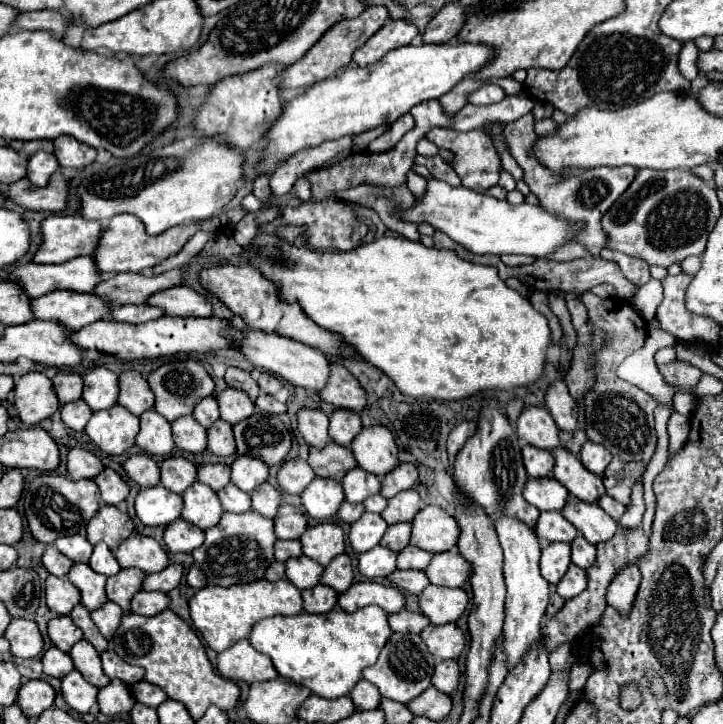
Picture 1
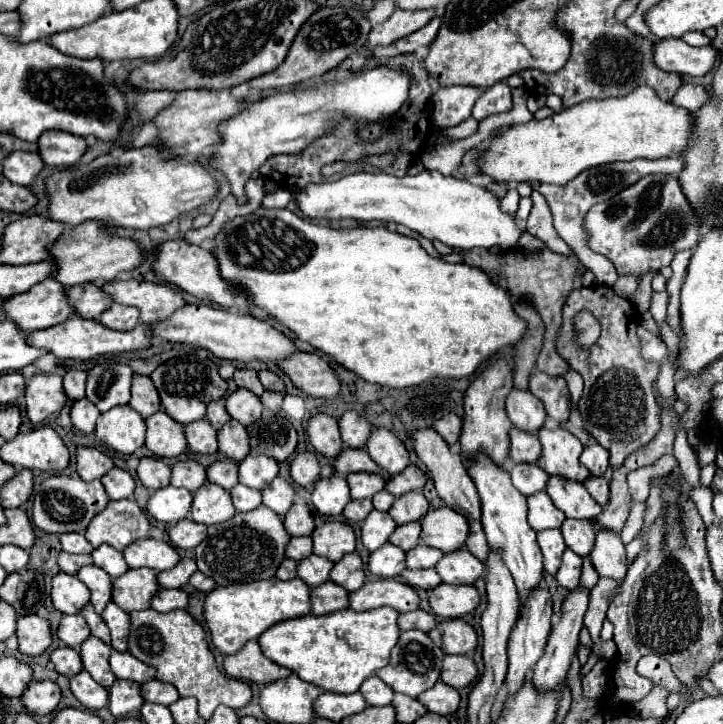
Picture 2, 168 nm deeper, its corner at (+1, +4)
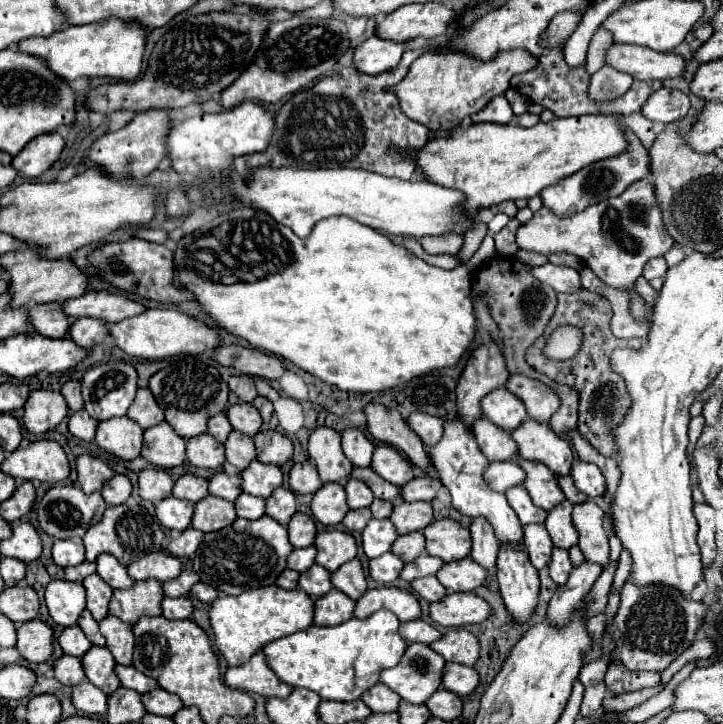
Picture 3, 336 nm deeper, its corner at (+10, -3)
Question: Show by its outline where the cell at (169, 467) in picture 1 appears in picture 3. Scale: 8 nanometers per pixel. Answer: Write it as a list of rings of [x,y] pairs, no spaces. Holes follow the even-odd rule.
[[[184,474],[184,476],[180,476],[176,480],[172,494],[176,498],[188,500],[188,502],[202,500],[202,498],[208,496],[208,480],[198,478],[198,476],[192,476],[192,474]]]

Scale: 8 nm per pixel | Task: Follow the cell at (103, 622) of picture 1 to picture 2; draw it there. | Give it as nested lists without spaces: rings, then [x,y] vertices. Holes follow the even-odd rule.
[[[113,601],[107,603],[103,611],[103,621],[111,631],[111,645],[117,651],[127,651],[127,635],[129,635],[129,615]]]

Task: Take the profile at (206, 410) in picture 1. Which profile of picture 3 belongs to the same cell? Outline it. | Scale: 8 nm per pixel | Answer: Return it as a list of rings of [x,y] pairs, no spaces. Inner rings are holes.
[[[220,412],[220,414],[216,414],[216,416],[210,418],[210,422],[208,422],[208,434],[212,434],[218,442],[224,442],[230,432],[232,432],[232,424],[226,418],[224,412]]]

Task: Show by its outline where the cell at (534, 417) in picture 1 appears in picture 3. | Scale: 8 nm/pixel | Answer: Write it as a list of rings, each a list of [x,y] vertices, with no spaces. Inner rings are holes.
[[[506,388],[488,392],[482,398],[482,414],[506,432],[512,432],[528,418],[524,404],[512,392],[506,392]]]

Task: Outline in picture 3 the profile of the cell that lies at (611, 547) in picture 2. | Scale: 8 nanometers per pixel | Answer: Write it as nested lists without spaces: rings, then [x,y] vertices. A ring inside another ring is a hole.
[[[592,500],[576,504],[572,510],[572,524],[578,532],[578,546],[584,558],[608,566],[610,546],[604,532],[604,510]]]

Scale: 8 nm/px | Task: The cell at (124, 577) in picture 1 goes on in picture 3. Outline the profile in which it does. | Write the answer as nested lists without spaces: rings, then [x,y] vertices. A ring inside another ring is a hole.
[[[158,580],[136,582],[128,590],[114,590],[110,600],[110,614],[134,626],[142,616],[160,616],[162,598],[164,592]]]

